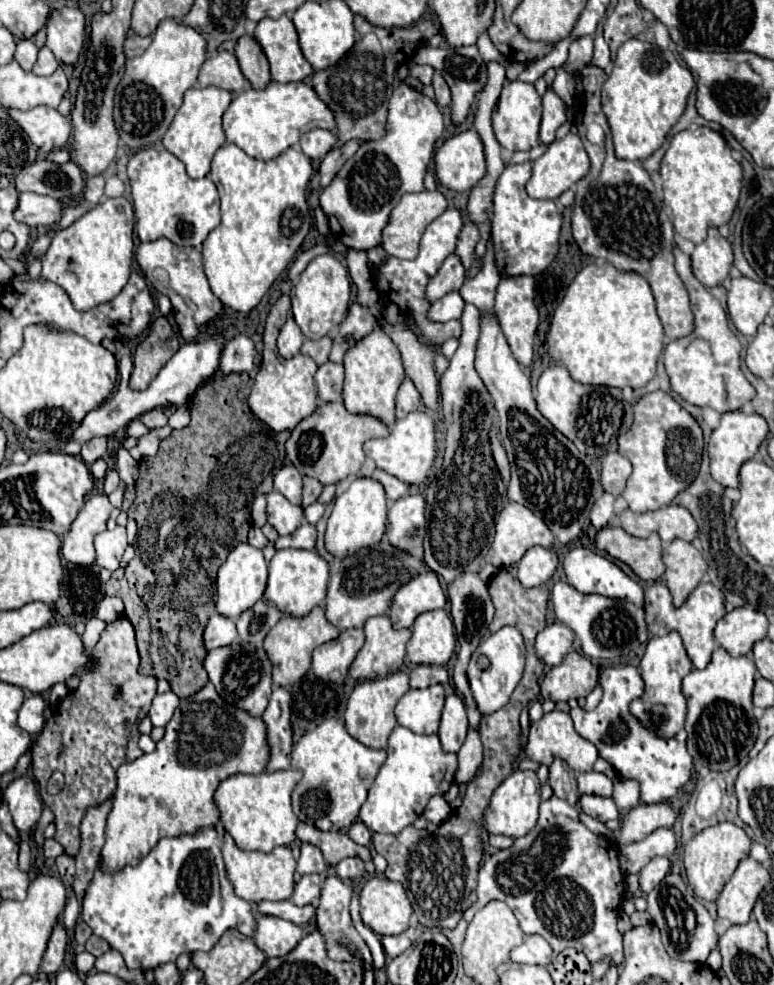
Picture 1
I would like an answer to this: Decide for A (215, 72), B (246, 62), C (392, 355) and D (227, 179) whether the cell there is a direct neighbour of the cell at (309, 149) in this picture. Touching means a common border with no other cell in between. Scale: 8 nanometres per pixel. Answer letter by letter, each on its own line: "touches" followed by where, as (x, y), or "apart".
A: apart
B: apart
C: apart
D: touches (305, 154)

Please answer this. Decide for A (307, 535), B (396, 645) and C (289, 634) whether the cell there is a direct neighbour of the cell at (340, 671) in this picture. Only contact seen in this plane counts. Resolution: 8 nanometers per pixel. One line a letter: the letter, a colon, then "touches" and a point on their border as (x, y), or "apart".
A: apart
B: touches (357, 653)
C: touches (320, 645)

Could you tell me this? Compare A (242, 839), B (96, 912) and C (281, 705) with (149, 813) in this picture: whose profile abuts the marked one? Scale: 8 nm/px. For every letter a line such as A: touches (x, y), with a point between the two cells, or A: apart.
A: touches (220, 783)
B: touches (153, 848)
C: touches (266, 742)

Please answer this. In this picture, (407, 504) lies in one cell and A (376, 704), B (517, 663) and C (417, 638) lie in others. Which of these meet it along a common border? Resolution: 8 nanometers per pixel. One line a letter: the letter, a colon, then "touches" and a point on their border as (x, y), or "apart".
A: apart
B: apart
C: apart

